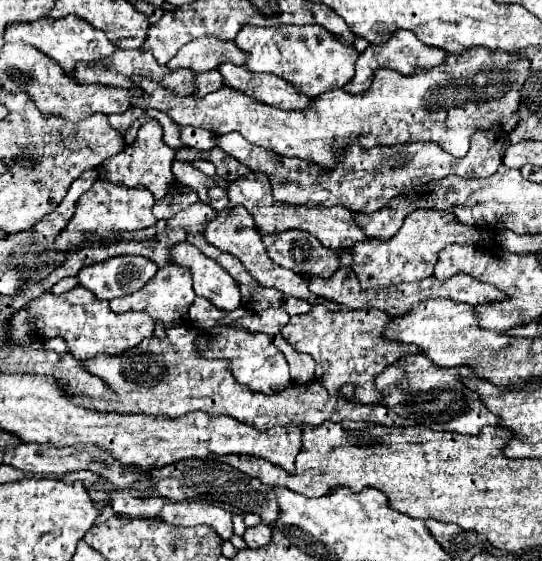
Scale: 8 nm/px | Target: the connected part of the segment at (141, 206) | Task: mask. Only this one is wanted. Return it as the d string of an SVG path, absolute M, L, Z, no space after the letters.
M96 180L94 186L80 196L76 204L76 214L68 222L68 226L62 230L62 234L56 238L58 250L68 250L74 244L80 244L84 238L108 238L120 232L136 232L144 230L148 226L156 224L156 218L152 214L152 194L146 188L116 188L116 184L106 184L106 180Z

